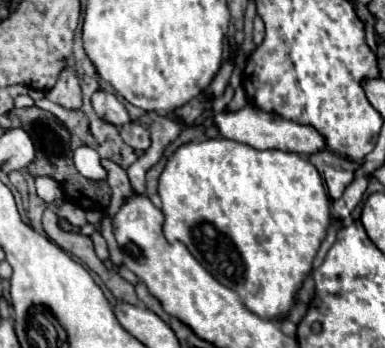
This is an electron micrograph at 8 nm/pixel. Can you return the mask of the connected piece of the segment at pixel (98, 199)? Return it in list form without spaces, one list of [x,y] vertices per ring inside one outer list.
[[[31,106],[31,108],[23,108],[19,110],[19,124],[21,128],[31,136],[33,144],[35,144],[35,160],[33,164],[29,166],[29,172],[31,176],[49,176],[53,180],[57,180],[61,186],[63,186],[63,194],[65,198],[83,208],[83,210],[93,210],[93,208],[107,208],[109,202],[111,202],[111,188],[105,180],[89,180],[85,176],[81,176],[77,170],[75,170],[75,164],[73,164],[73,152],[69,148],[69,132],[67,128],[49,112],[37,108],[37,106]]]

